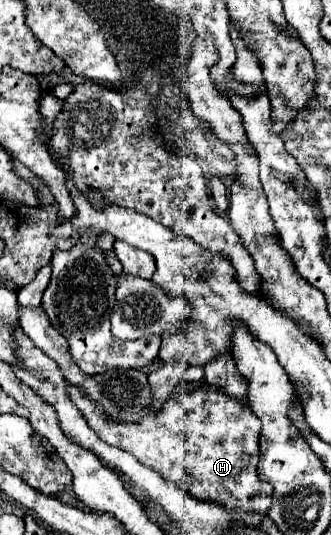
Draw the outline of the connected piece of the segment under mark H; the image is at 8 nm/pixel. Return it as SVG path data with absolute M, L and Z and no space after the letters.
M68 384L68 394L72 402L80 408L84 418L88 420L90 428L108 444L118 446L132 456L136 456L144 466L152 468L166 480L174 482L178 488L184 492L192 494L198 500L208 500L208 502L218 502L224 508L232 512L244 512L244 510L254 510L266 514L266 510L272 504L272 486L268 482L260 482L256 464L260 456L260 420L256 414L252 414L250 408L242 406L234 398L228 398L222 392L216 390L196 390L188 396L176 396L164 402L160 414L156 416L146 416L138 424L116 424L112 420L106 420L104 412L90 402L90 398L84 398L84 394Z

